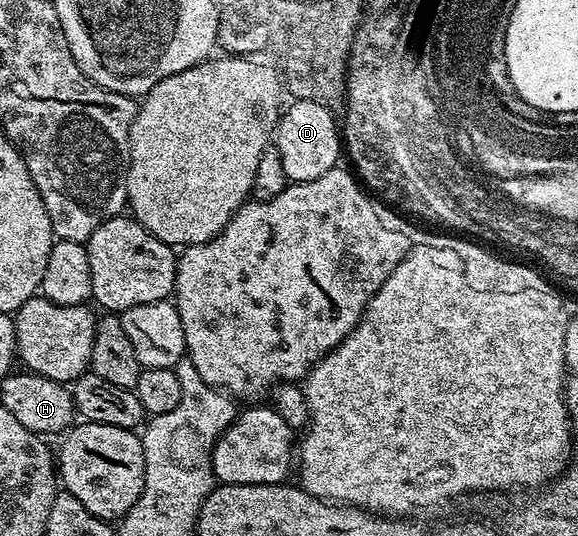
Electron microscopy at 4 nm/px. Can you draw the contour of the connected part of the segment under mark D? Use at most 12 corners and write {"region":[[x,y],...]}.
{"region":[[298,100],[279,115],[273,149],[288,183],[340,165],[332,107]]}

